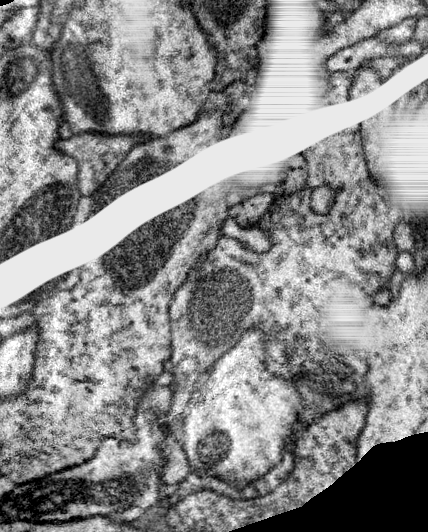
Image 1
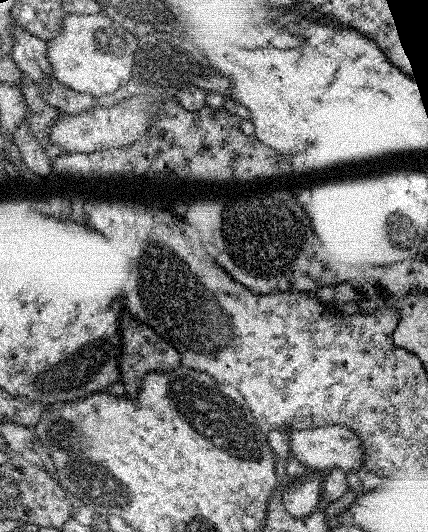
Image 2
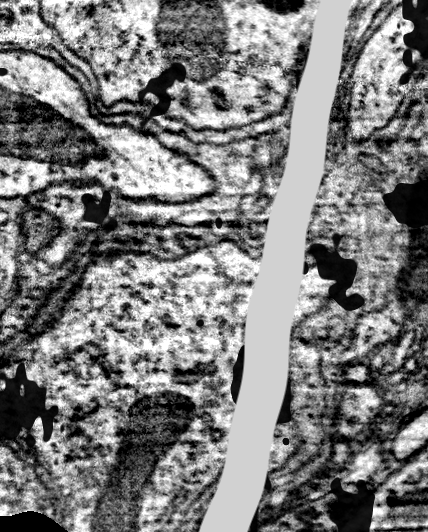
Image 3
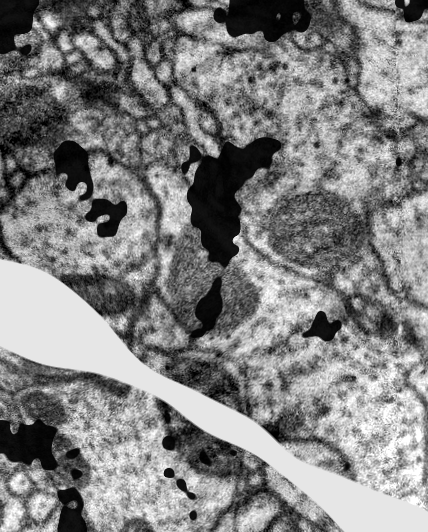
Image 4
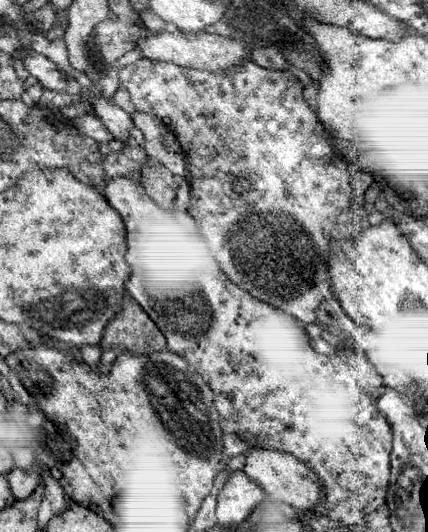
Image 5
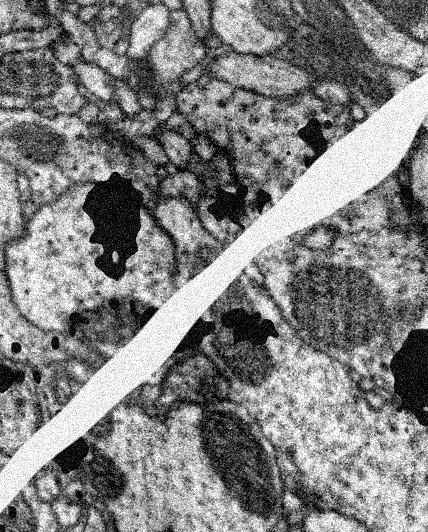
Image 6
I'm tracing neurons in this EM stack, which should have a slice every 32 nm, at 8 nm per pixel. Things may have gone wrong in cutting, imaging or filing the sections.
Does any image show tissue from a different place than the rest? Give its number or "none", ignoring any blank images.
3

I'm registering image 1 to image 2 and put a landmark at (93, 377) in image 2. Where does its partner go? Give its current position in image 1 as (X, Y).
(75, 109)

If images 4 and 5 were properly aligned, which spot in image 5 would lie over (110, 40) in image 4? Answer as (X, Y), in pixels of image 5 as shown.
(67, 65)

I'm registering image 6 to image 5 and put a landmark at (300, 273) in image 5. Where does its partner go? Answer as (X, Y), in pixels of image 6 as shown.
(359, 324)

